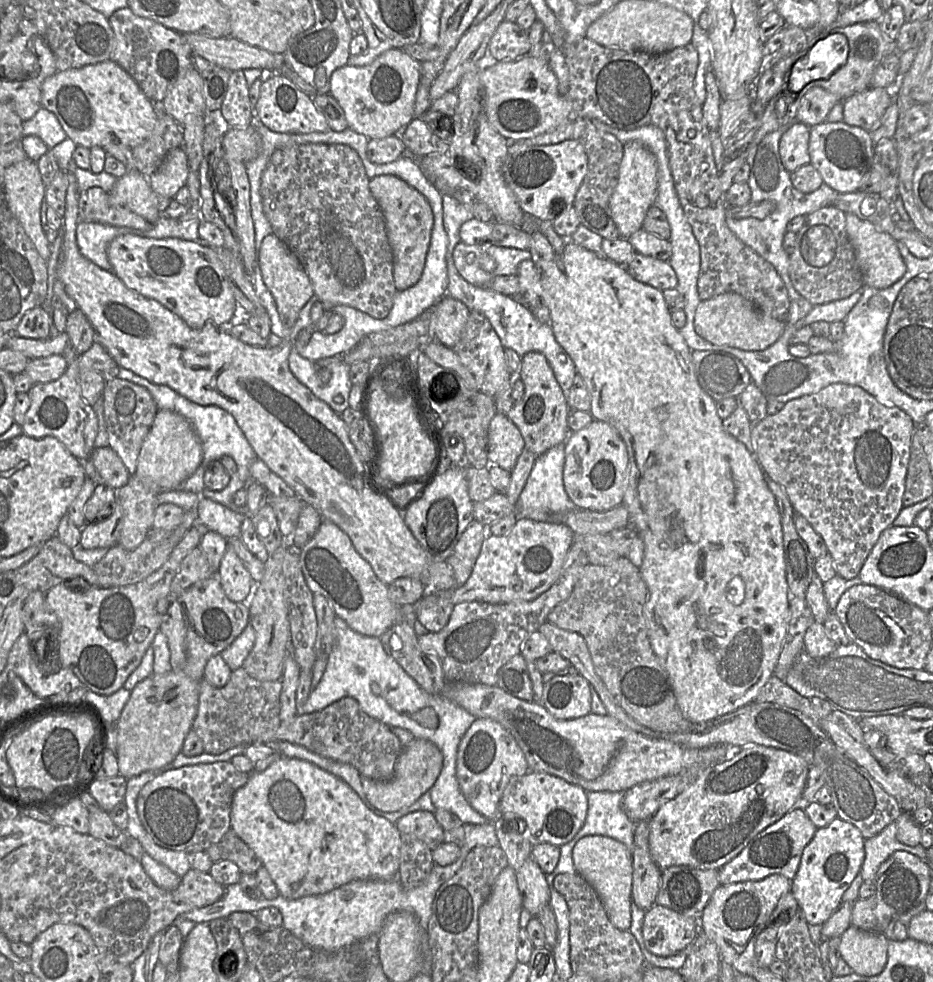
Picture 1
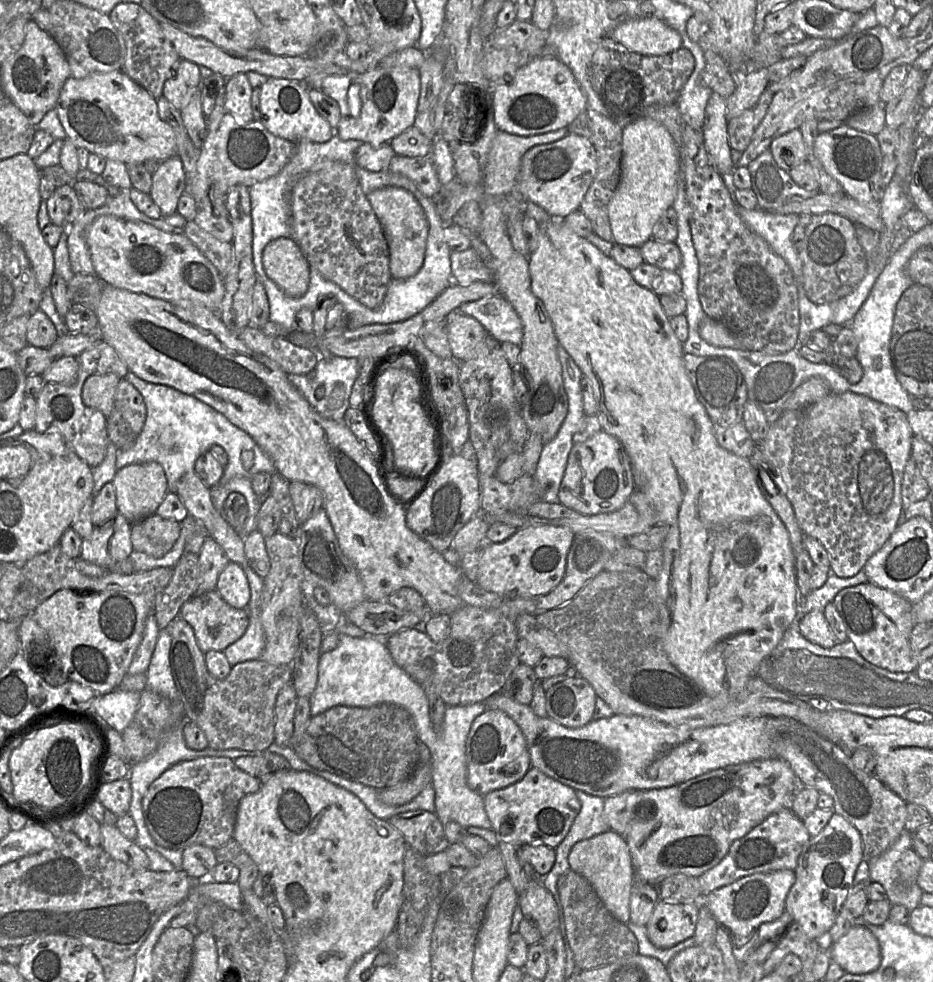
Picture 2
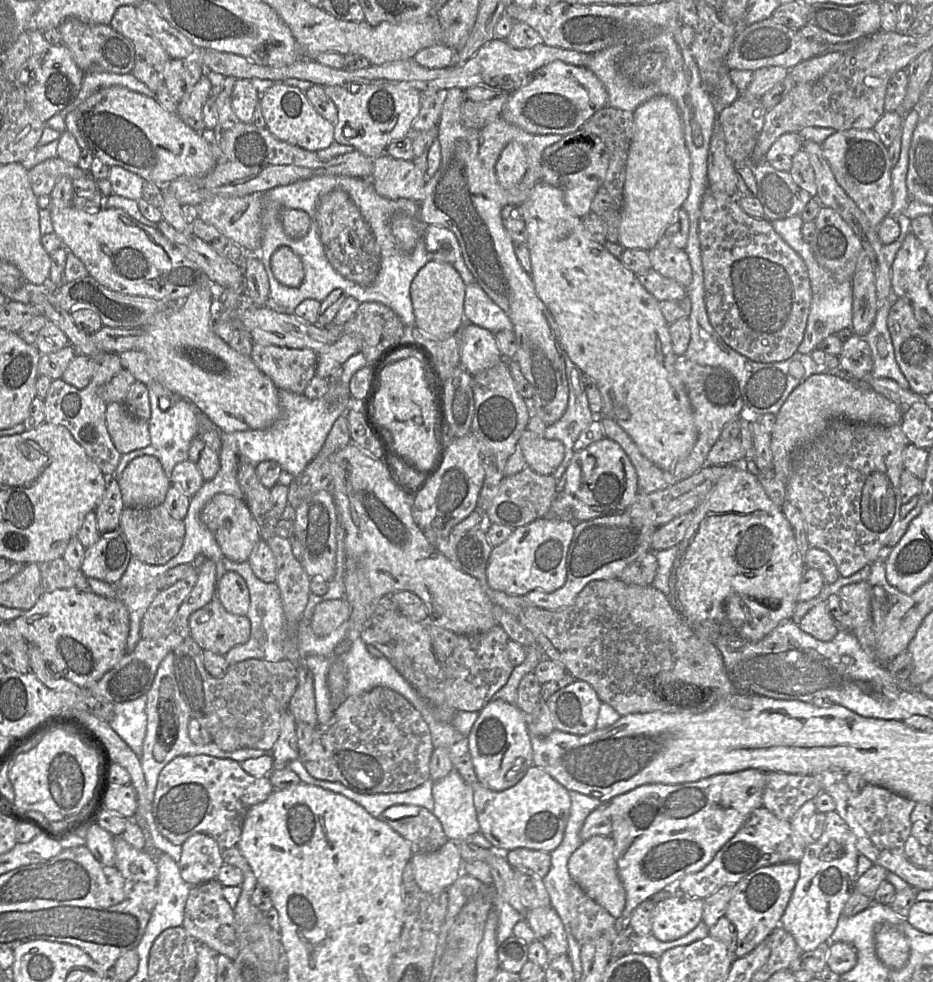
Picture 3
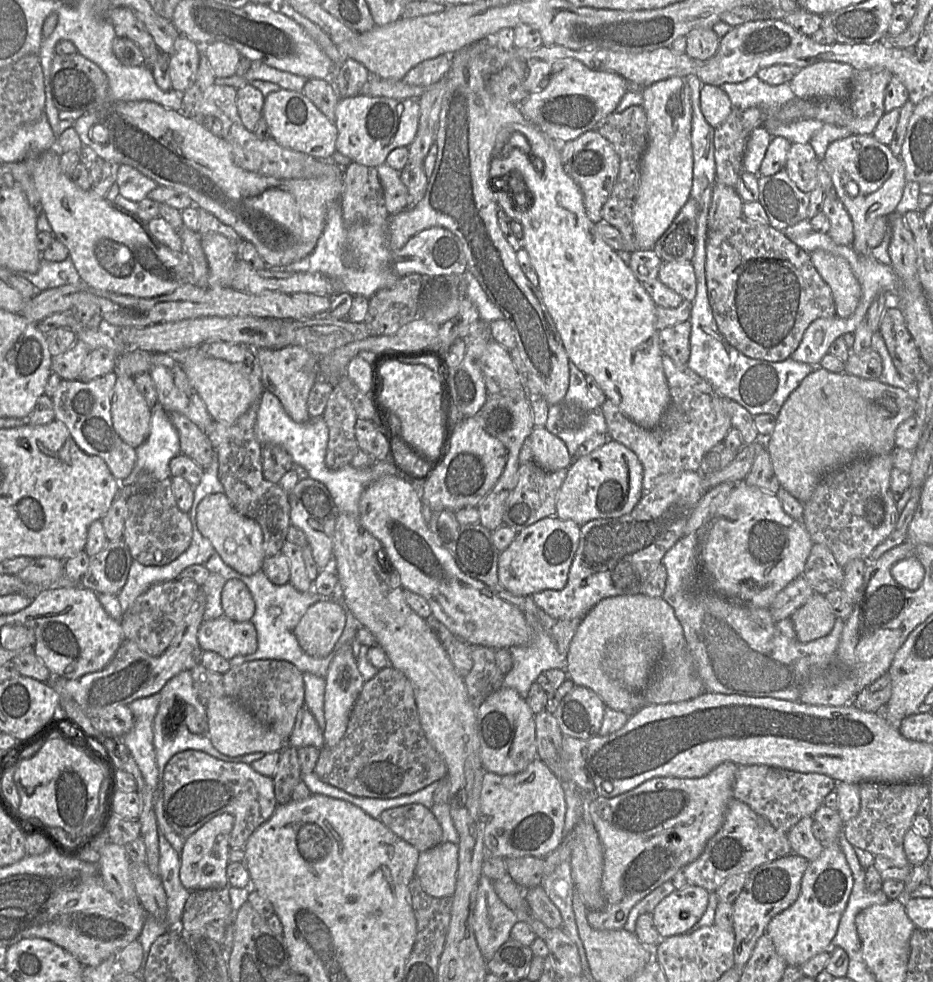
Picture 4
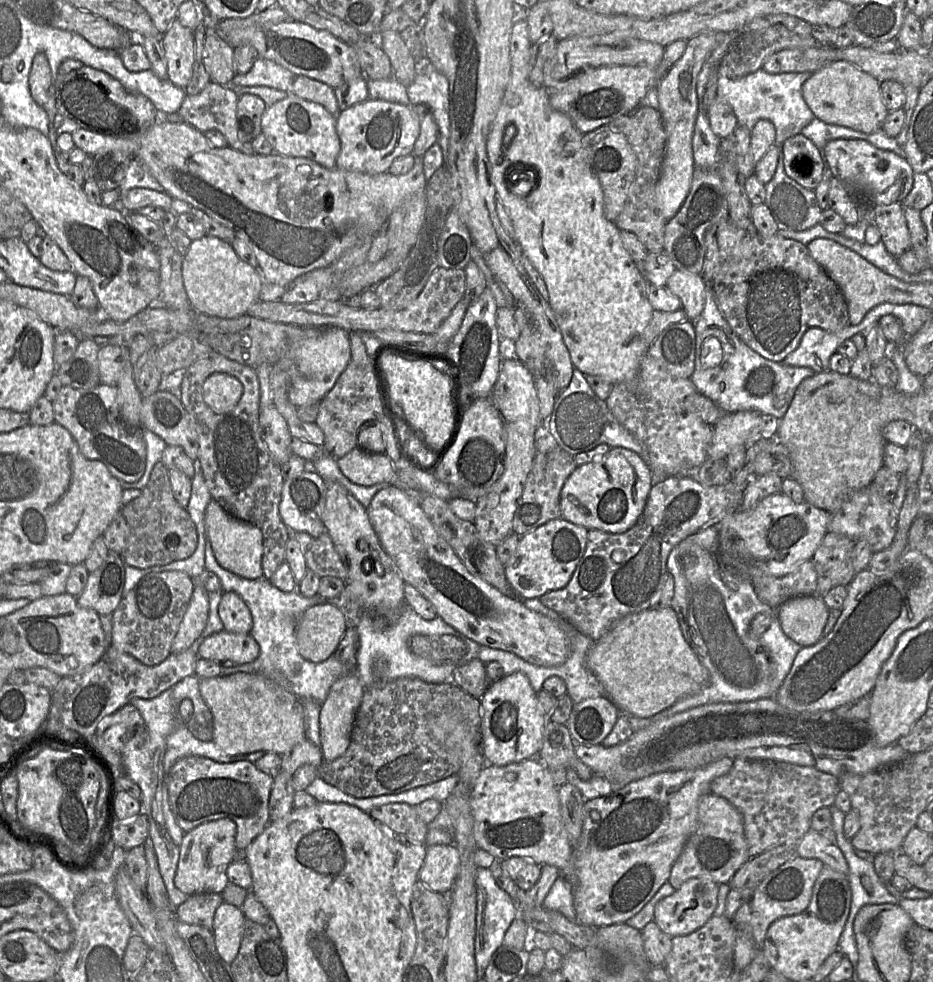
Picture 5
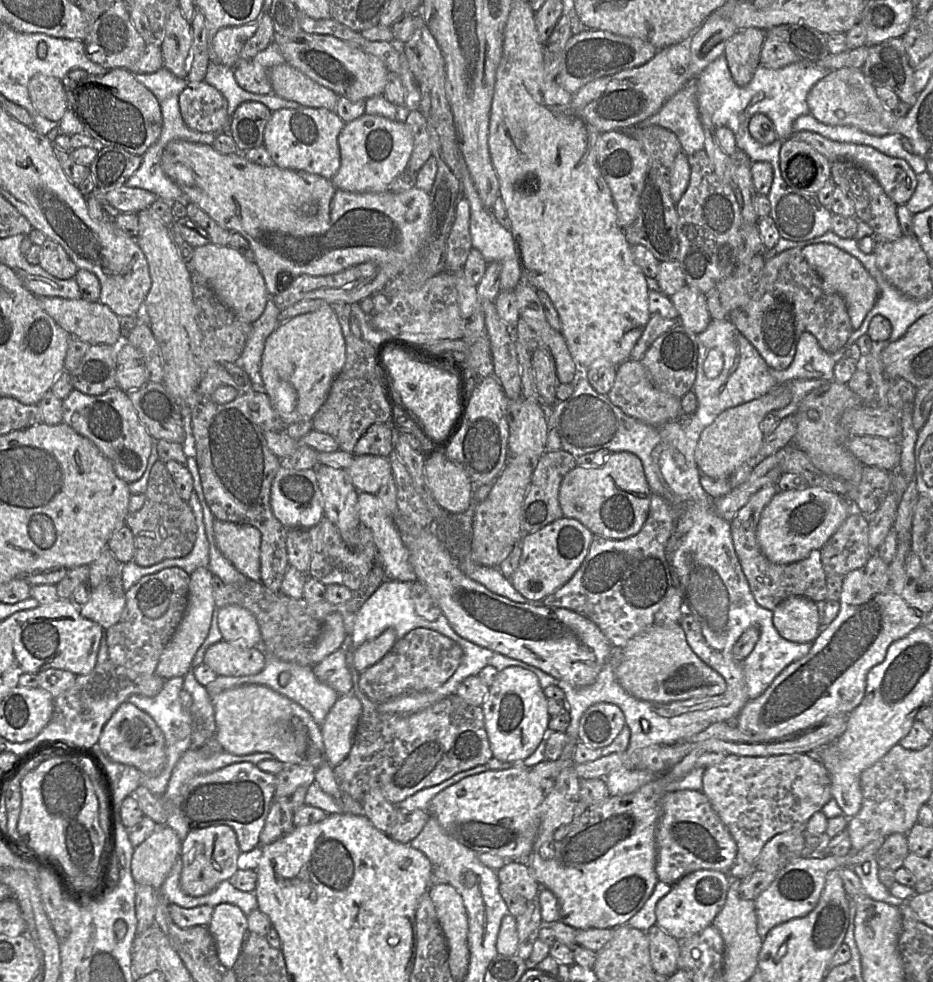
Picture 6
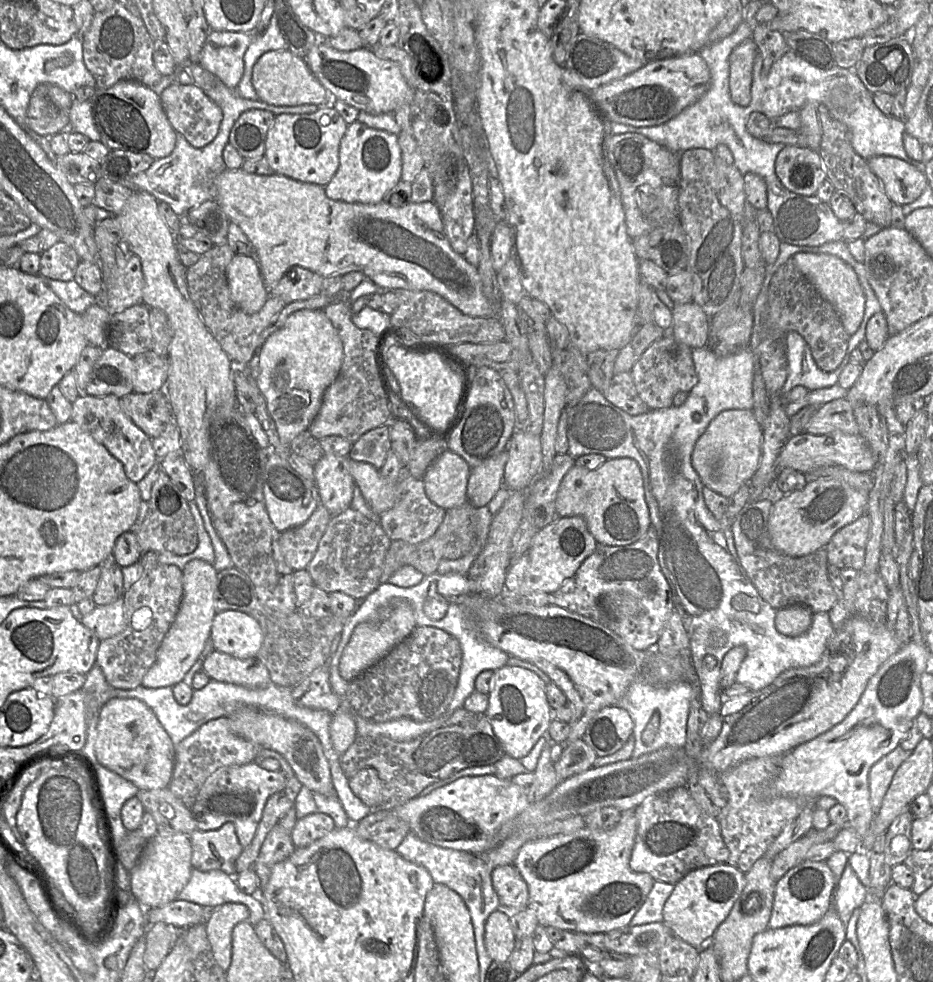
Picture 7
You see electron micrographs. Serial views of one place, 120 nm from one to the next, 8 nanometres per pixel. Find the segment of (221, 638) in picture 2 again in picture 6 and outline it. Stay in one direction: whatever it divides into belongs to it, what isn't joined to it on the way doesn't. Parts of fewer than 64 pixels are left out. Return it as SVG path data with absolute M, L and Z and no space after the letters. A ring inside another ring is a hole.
M221 640L208 647L204 664L218 676L249 676L260 673L265 667L265 654L257 647L248 648Z

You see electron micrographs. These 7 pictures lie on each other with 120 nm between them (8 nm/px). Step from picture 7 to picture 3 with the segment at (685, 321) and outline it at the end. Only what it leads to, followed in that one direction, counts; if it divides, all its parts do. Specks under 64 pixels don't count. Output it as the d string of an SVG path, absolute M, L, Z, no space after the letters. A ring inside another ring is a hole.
M655 247L649 252L652 269L687 288L692 282L692 268L685 250Z

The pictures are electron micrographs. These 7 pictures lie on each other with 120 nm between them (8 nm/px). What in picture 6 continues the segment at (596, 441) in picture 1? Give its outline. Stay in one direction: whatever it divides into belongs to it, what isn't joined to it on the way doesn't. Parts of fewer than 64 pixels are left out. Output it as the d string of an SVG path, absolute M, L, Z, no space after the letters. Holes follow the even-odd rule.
M628 451L613 452L598 467L576 465L562 479L559 505L563 516L574 518L593 535L608 539L625 539L643 526L649 512L651 490L641 460Z

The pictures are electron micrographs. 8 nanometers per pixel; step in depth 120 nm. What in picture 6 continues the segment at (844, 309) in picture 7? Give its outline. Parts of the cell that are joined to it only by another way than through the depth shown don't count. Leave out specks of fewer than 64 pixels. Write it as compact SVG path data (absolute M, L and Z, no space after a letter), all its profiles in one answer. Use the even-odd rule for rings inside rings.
M826 243L808 245L802 249L802 254L808 264L819 274L823 284L844 298L851 325L854 330L859 329L877 300L876 280L857 258L834 245Z

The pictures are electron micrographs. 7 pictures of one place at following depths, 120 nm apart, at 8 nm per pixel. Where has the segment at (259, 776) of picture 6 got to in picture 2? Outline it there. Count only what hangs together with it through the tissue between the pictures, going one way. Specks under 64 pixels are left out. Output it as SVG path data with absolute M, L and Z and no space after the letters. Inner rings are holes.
M200 757L176 763L147 789L142 801L145 824L156 843L166 849L183 851L193 845L220 848L233 839L240 800L257 792L261 785L262 781L258 777L240 770L234 761L227 757Z

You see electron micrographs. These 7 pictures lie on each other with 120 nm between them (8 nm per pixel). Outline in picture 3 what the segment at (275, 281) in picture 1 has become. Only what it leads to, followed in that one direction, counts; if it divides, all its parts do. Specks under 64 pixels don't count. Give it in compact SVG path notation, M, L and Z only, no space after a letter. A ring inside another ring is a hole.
M287 246L279 247L271 256L274 277L284 286L298 288L304 279L301 259Z

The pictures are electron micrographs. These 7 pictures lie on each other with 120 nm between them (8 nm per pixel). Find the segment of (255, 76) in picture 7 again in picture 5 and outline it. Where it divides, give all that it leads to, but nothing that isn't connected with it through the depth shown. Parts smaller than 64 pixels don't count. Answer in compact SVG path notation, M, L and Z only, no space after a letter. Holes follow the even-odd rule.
M296 76L289 89L289 94L318 104L335 117L340 112L335 89L309 77Z

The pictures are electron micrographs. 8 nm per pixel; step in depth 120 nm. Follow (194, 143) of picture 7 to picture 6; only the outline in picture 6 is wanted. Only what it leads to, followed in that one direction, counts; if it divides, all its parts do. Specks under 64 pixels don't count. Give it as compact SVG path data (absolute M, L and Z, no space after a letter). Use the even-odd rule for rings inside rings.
M202 81L188 83L178 96L179 109L185 125L196 132L229 133L228 103L213 86Z

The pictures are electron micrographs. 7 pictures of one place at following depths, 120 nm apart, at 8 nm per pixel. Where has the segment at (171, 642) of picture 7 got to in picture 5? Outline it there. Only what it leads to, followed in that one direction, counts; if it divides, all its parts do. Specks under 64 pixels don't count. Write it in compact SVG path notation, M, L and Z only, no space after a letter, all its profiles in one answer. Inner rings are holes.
M195 585L187 610L171 646L171 653L181 653L192 646L204 630L209 612L209 593Z

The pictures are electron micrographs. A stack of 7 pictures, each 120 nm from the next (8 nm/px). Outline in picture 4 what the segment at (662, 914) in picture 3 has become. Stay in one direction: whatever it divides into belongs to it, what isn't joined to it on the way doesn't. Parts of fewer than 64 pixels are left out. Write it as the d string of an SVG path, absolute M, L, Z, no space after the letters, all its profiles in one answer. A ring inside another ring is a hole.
M698 886L675 890L652 912L656 930L662 939L689 931L703 916L710 893Z

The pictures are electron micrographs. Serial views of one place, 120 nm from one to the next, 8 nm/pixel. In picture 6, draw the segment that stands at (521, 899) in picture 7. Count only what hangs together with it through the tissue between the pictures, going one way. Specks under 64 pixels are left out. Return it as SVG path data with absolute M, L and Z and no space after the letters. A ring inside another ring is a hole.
M508 861L497 871L501 884L510 886L527 901L538 897L541 889L526 861Z

